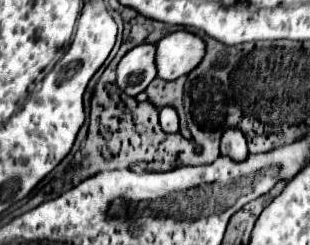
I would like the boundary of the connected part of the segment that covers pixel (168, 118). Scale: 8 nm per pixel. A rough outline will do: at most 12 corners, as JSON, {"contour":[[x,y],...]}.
{"contour":[[174,107],[160,109],[160,125],[166,133],[178,131]]}

